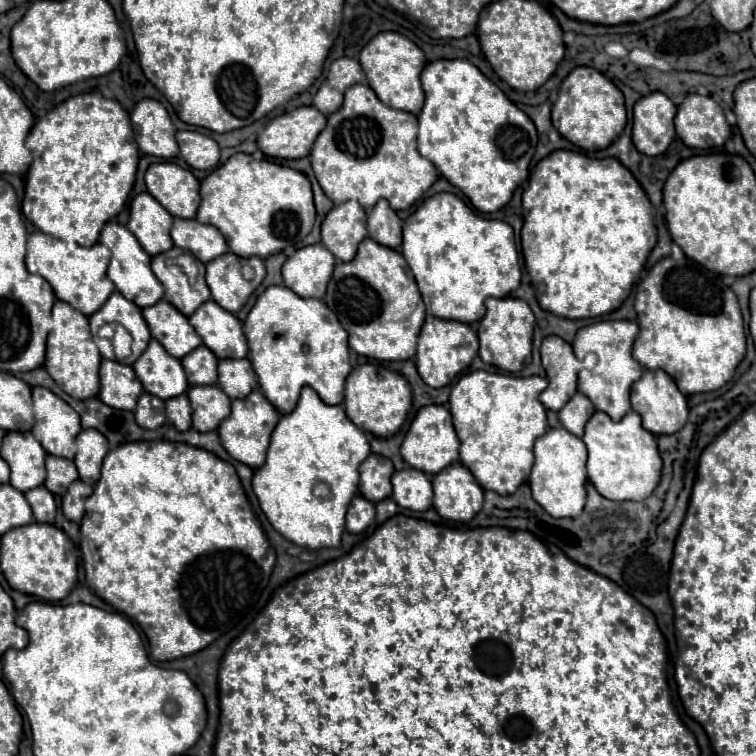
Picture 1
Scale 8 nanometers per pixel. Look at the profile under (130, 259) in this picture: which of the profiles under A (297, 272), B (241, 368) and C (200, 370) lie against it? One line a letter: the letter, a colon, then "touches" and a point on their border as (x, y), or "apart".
A: apart
B: apart
C: apart

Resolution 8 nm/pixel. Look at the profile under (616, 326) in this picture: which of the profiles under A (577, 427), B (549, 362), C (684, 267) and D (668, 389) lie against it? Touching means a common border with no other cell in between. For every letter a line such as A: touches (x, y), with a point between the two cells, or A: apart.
A: touches (588, 399)
B: touches (582, 359)
C: touches (633, 343)
D: touches (630, 389)

